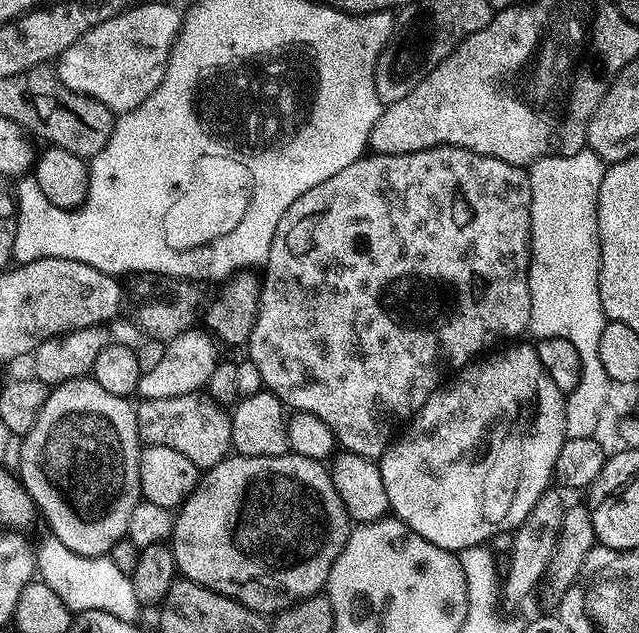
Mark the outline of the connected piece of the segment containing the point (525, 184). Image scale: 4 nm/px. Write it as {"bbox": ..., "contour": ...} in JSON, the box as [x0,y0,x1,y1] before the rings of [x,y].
{"bbox":[247,145,532,459],"contour":[[[440,145],[434,149],[424,149],[407,155],[383,155],[382,153],[362,155],[355,163],[351,163],[351,167],[343,167],[343,171],[339,171],[339,175],[331,175],[331,179],[323,179],[323,183],[319,183],[319,187],[311,187],[311,191],[299,195],[299,199],[295,199],[295,203],[291,203],[291,207],[287,207],[283,219],[279,219],[279,227],[275,227],[275,239],[271,239],[271,251],[263,266],[261,298],[257,308],[255,327],[251,331],[247,342],[247,350],[249,349],[249,353],[247,353],[248,360],[253,361],[255,367],[259,367],[262,386],[267,387],[268,392],[275,394],[290,410],[298,413],[319,415],[319,419],[323,419],[323,423],[327,423],[327,427],[331,427],[331,431],[337,437],[337,442],[344,452],[354,453],[360,457],[370,459],[380,459],[398,432],[398,430],[396,431],[397,421],[406,420],[405,422],[408,422],[416,417],[417,412],[423,407],[423,403],[427,403],[430,395],[437,389],[442,388],[443,382],[450,374],[464,369],[474,358],[481,355],[484,349],[490,348],[489,350],[492,350],[494,348],[492,345],[496,341],[506,340],[505,342],[508,342],[510,339],[520,338],[517,336],[521,332],[524,334],[528,330],[529,320],[531,319],[531,287],[529,286],[529,254],[531,250],[529,236],[531,235],[532,202],[529,175],[522,166],[503,163],[503,159],[491,159],[487,155],[472,153],[454,145]]]}

